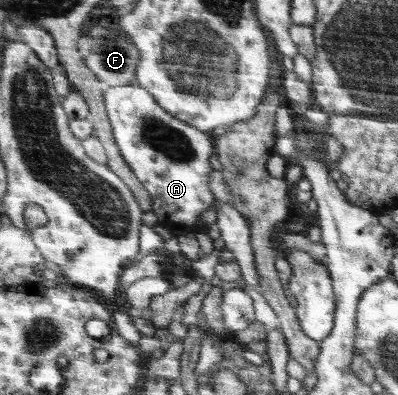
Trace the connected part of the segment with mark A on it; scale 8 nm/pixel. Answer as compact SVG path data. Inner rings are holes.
M128 85L126 87L105 87L104 101L106 113L109 117L114 142L122 154L124 161L130 166L132 173L142 183L146 192L152 197L152 213L158 217L159 224L163 224L173 235L178 237L186 233L205 233L206 225L200 221L202 213L210 209L214 195L210 191L210 163L208 159L214 155L214 137L210 133L198 130L198 127L190 126L182 119L164 110L154 95L140 85Z

